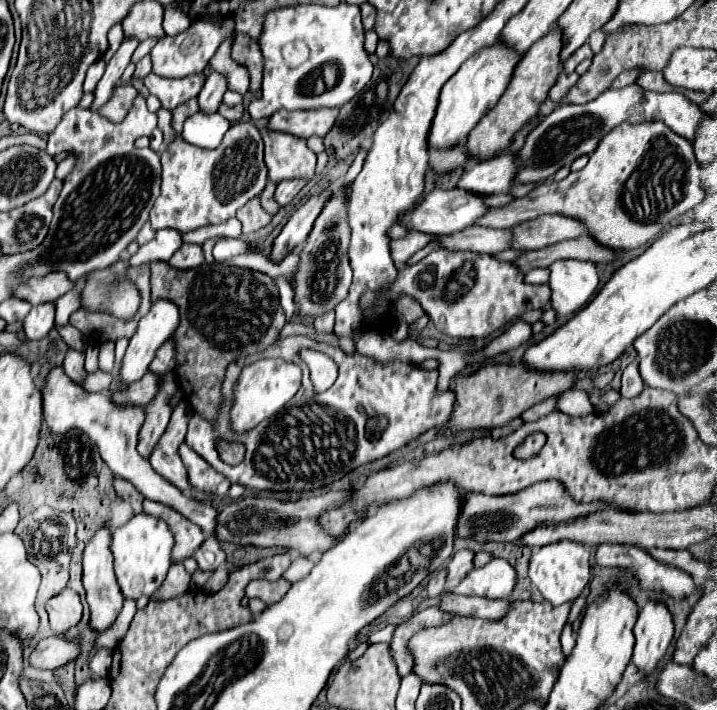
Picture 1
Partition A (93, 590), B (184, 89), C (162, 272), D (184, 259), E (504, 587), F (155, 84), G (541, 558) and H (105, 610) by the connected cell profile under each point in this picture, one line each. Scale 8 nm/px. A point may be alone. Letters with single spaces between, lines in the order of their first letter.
A H
B F
C
D
E
G

